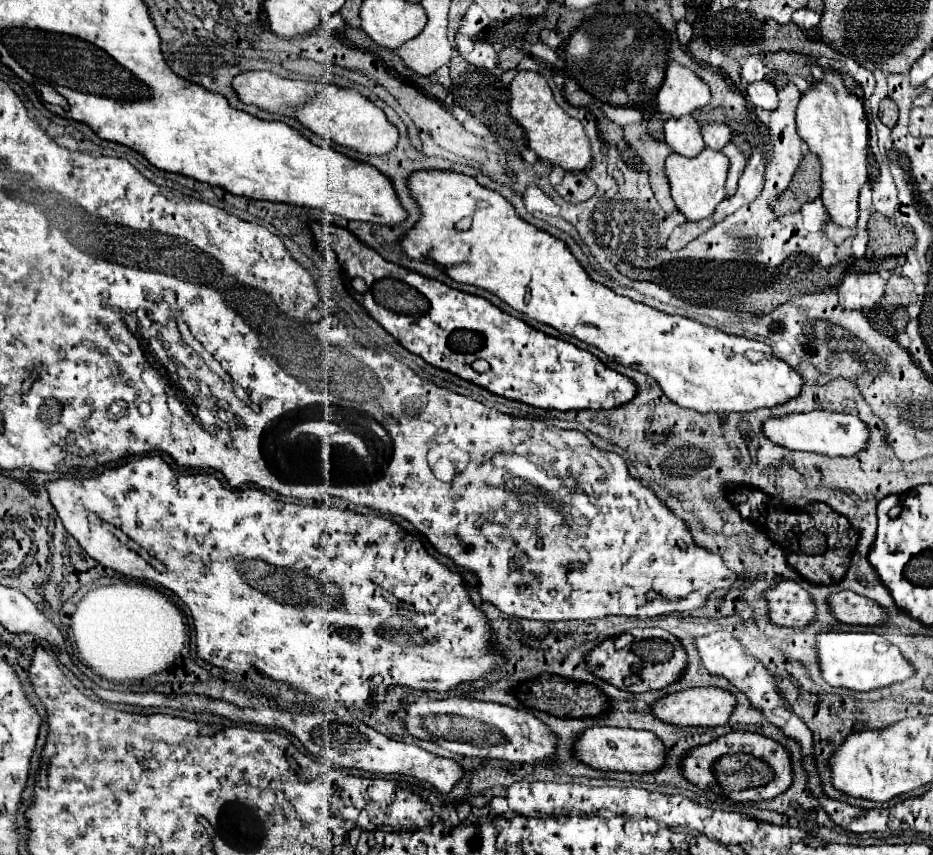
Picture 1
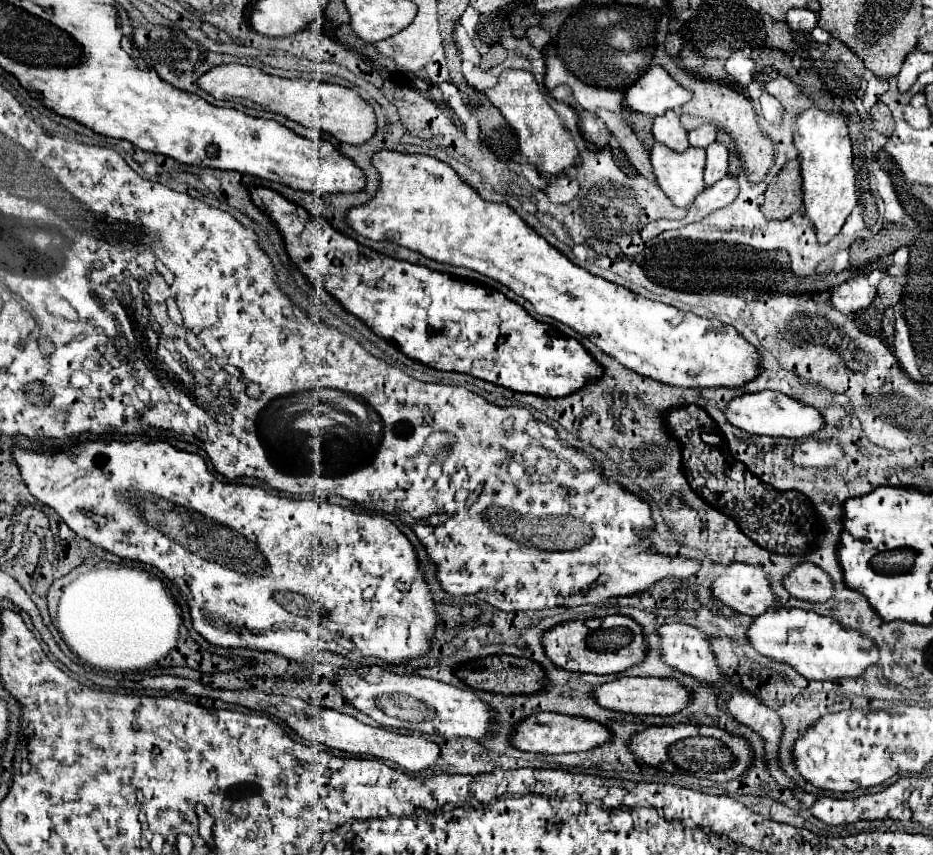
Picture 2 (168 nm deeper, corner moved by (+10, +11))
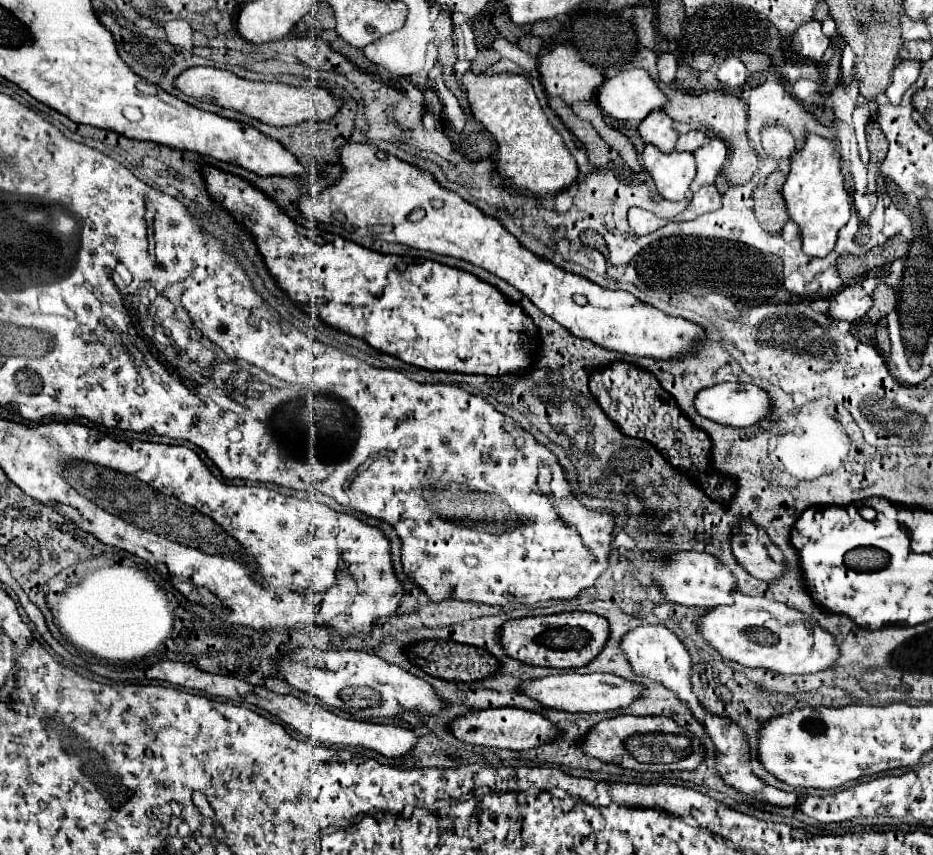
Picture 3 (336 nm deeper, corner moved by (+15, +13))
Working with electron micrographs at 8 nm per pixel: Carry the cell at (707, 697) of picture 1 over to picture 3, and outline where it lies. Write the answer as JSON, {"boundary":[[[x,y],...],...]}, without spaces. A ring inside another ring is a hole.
{"boundary":[[[561,673],[551,677],[541,677],[533,681],[525,681],[521,685],[521,691],[529,697],[543,703],[543,707],[563,709],[563,711],[577,711],[577,713],[591,713],[591,711],[617,711],[625,709],[631,703],[639,699],[643,693],[641,683],[609,675],[609,673],[591,673],[591,675],[579,675],[579,673]]]}

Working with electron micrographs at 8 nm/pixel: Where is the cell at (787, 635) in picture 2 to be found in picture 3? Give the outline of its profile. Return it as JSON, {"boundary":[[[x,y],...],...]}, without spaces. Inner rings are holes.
{"boundary":[[[737,593],[731,607],[715,607],[711,613],[701,617],[699,629],[705,641],[713,645],[723,659],[745,667],[765,667],[789,675],[807,675],[833,669],[841,657],[835,635],[825,631],[817,621],[811,621],[811,629],[807,629],[803,619],[805,615],[801,611],[779,601]]]}

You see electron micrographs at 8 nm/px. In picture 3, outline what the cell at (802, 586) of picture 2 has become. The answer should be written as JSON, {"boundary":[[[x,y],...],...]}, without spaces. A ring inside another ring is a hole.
{"boundary":[[[741,521],[741,525],[735,527],[733,555],[753,577],[765,583],[779,581],[787,571],[783,553],[777,551],[777,545],[771,543],[765,531],[749,521]]]}

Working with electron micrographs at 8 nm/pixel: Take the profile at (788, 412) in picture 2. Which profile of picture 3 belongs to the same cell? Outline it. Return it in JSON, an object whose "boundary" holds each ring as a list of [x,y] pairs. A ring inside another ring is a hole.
{"boundary":[[[721,383],[707,387],[697,393],[695,407],[703,417],[729,427],[751,427],[751,425],[759,425],[761,421],[769,421],[773,417],[771,395],[761,387],[747,383]]]}

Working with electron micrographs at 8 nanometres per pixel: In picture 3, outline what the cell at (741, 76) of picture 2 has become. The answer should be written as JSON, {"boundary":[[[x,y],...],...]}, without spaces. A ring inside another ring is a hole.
{"boundary":[[[729,55],[717,69],[717,79],[727,87],[741,87],[749,76],[750,72],[743,65],[743,61],[733,55]]]}

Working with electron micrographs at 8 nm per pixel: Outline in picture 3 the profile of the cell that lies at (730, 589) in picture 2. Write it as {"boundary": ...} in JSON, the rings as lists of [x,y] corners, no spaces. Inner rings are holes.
{"boundary":[[[681,551],[669,559],[667,569],[657,569],[653,579],[661,585],[663,595],[681,605],[699,605],[699,607],[717,607],[717,605],[733,605],[733,593],[737,593],[737,577],[731,569],[721,563],[715,555],[697,553],[697,551]]]}

